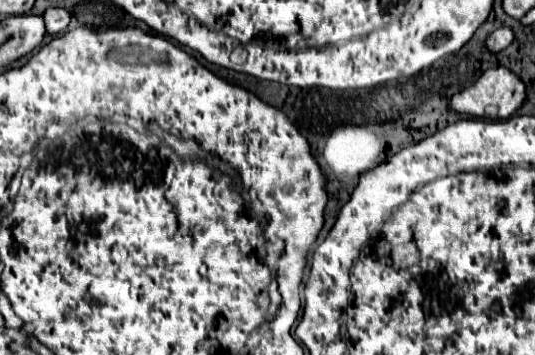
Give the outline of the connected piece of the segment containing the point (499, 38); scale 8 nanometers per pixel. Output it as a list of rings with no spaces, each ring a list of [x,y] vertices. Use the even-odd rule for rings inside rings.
[[[499,28],[499,30],[495,30],[495,32],[491,32],[491,34],[487,36],[485,48],[495,54],[495,52],[505,50],[511,42],[513,42],[513,30],[511,30],[511,28]]]

